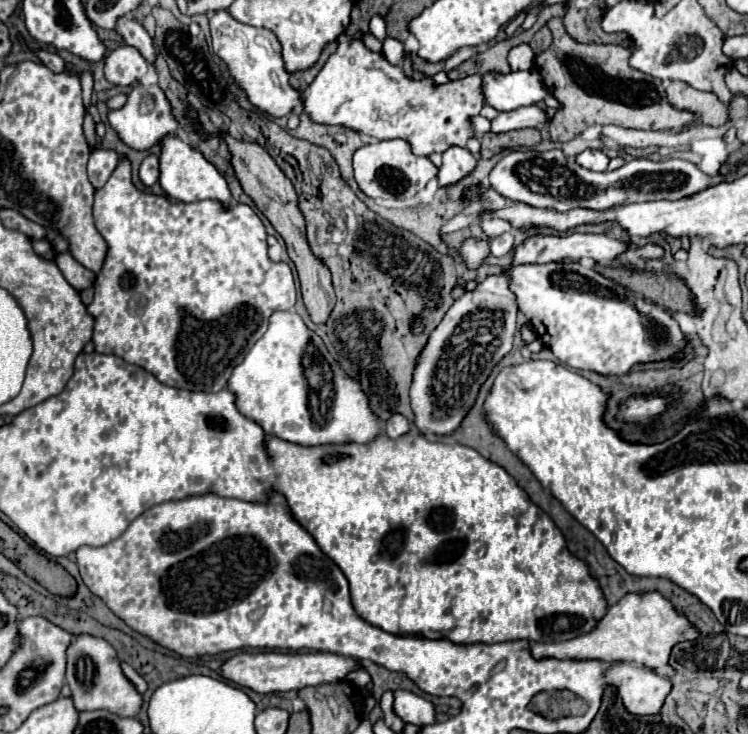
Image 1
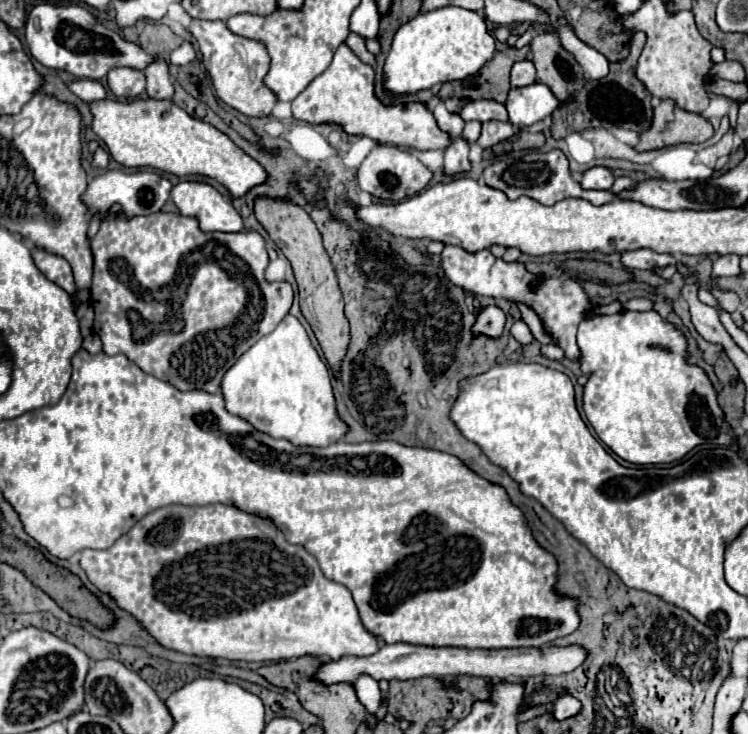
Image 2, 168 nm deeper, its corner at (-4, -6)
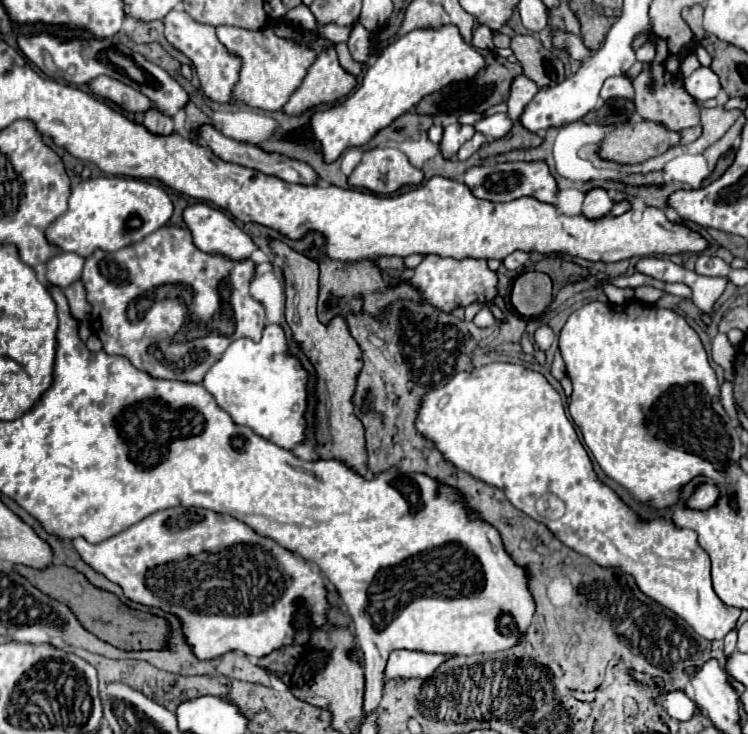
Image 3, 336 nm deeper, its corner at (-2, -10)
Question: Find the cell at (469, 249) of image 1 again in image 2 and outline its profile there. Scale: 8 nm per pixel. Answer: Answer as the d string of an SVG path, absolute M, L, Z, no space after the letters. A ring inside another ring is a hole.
M446 245L442 251L442 267L452 283L460 285L462 289L466 289L474 295L488 295L488 297L496 297L496 299L502 297L512 303L522 303L522 305L528 305L530 309L534 309L536 315L540 317L544 329L548 331L548 335L556 341L556 345L560 345L564 349L566 359L580 361L582 353L576 343L578 325L588 317L596 317L592 313L592 309L600 307L600 303L592 301L592 297L586 293L582 281L572 279L572 277L560 279L560 277L550 277L550 275L542 275L542 273L530 273L522 263L518 263L518 261L506 263L506 261L494 257L488 249L470 253L470 251L464 251L462 247L452 247L452 245Z

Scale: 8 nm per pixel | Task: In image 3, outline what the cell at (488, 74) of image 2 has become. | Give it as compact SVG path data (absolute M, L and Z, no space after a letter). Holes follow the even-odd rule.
M486 53L484 57L486 57L486 65L476 77L472 77L468 81L462 81L462 83L452 83L438 93L426 95L416 105L416 113L420 113L420 115L438 115L438 113L458 115L462 111L486 111L492 105L506 101L508 95L510 95L510 85L514 81L514 77L518 77L522 73L522 67L520 67L520 63L510 63L508 59L504 59L496 53Z

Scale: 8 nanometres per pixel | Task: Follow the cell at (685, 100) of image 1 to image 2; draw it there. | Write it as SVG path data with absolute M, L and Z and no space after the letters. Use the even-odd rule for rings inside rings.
M662 99L660 105L654 107L652 127L640 135L640 143L636 145L636 149L638 151L650 151L650 149L662 149L662 147L678 145L678 143L704 143L712 135L714 135L714 127L704 115L680 109L674 99Z

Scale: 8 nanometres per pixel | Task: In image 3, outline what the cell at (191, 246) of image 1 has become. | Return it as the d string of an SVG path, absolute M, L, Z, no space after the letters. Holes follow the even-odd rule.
M162 227L158 231L154 231L154 235L148 235L146 239L142 239L142 243L138 243L138 247L124 247L122 251L114 251L114 253L104 253L104 251L96 251L90 259L86 259L84 263L84 271L82 271L82 283L86 287L86 299L92 305L92 329L94 333L100 337L104 351L108 355L122 355L126 359L130 359L130 363L140 369L150 373L152 377L160 377L160 379L176 379L176 381L190 381L190 383L200 383L202 375L206 375L206 371L210 369L210 363L216 363L222 355L222 351L226 351L226 347L240 337L248 337L252 341L258 341L262 337L262 329L264 329L264 307L254 301L248 293L250 287L250 279L254 275L254 263L250 259L246 259L246 263L230 263L230 259L214 259L214 255L202 255L202 251L198 251L192 243L192 235L188 229L180 229L180 227Z

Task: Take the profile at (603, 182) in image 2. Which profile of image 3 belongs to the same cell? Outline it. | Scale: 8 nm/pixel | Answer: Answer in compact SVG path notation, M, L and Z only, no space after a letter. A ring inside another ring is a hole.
M592 189L586 199L584 199L584 205L582 205L582 215L586 219L602 219L606 215L610 215L612 211L612 201L610 197L606 195L604 189Z

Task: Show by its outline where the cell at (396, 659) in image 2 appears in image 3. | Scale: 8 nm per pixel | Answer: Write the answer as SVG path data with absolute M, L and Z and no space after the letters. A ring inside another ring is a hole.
M392 651L388 665L386 665L386 681L388 679L412 679L412 677L430 677L442 659L448 655L432 655L432 653L418 653L418 651Z

